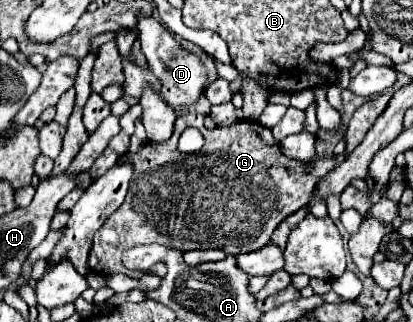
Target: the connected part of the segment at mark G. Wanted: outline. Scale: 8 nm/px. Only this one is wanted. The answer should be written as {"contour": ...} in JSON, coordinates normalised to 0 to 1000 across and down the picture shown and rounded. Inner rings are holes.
{"contour":[[[923,289],[855,351],[835,410],[835,481],[797,481],[787,494],[763,488],[753,506],[695,494],[680,475],[676,444],[656,425],[656,407],[627,382],[584,376],[569,388],[530,388],[525,401],[506,407],[492,388],[492,357],[477,357],[477,351],[433,357],[424,382],[424,407],[409,438],[400,444],[361,438],[327,481],[308,481],[308,500],[322,512],[327,543],[317,556],[317,581],[308,593],[298,637],[249,693],[249,705],[225,736],[225,767],[215,780],[220,842],[245,854],[269,854],[269,848],[308,854],[312,835],[298,835],[293,786],[312,767],[356,761],[356,755],[390,755],[400,767],[424,767],[433,780],[535,773],[550,792],[579,792],[579,786],[632,773],[637,761],[651,755],[656,724],[695,668],[743,637],[743,618],[753,593],[768,581],[772,556],[792,543],[806,519],[816,519],[826,500],[835,500],[840,481],[879,438],[889,407],[927,351],[927,332],[937,332],[942,307],[947,307],[947,289]],[[453,394],[477,394],[496,432],[492,457],[472,475],[438,475],[429,463],[429,432]]]}

